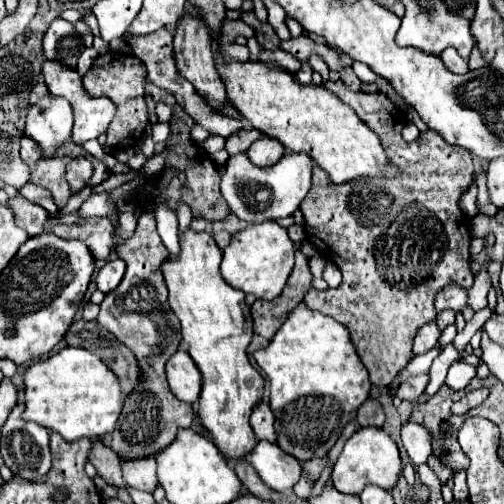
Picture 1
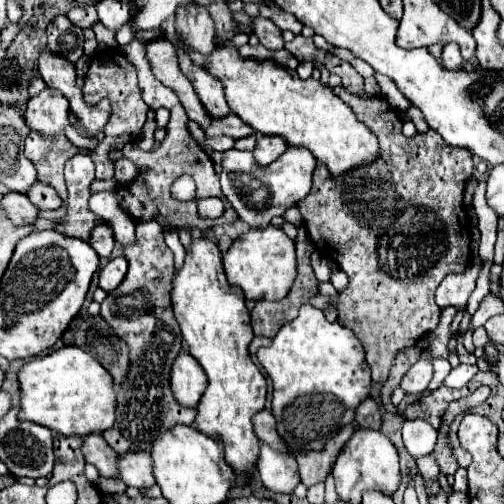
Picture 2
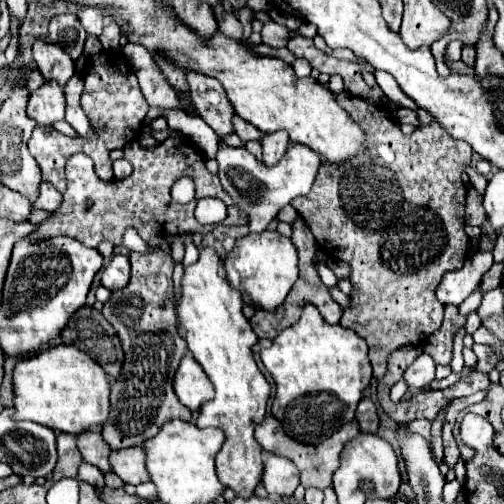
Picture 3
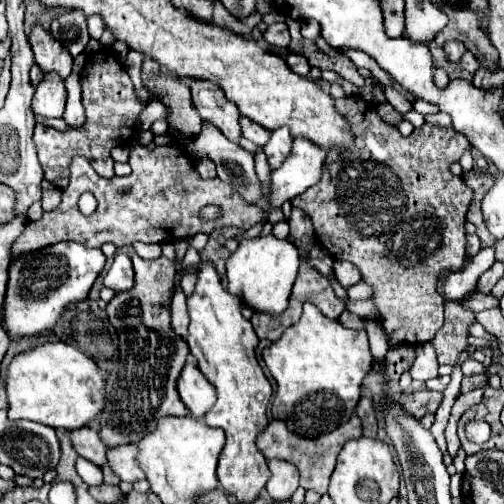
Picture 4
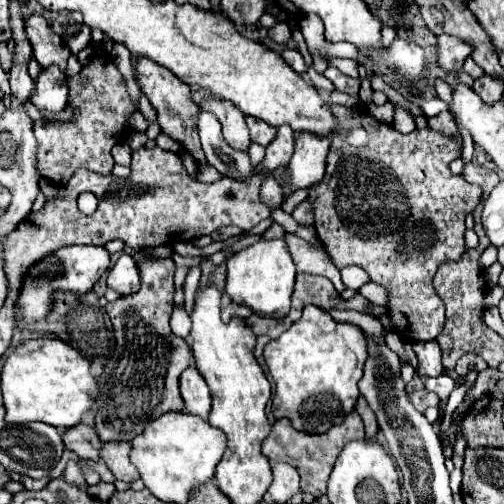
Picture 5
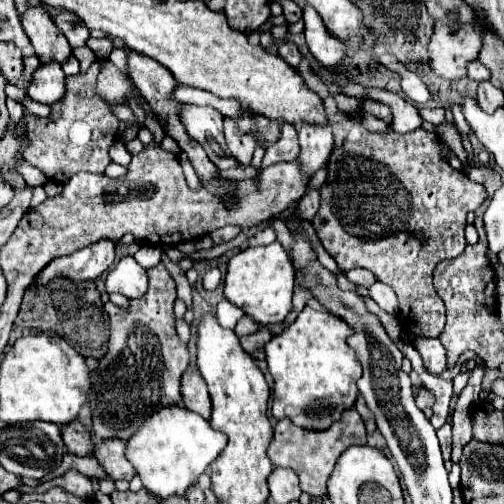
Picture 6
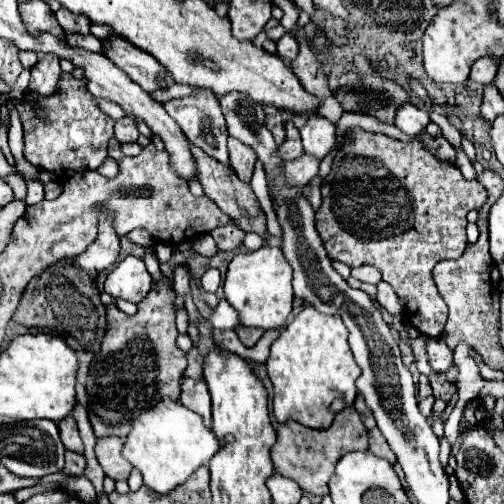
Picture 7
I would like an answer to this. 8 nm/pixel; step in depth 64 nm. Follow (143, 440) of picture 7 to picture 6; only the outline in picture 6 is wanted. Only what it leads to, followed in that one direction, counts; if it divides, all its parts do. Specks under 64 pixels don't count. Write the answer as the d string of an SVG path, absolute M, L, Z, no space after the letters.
M166 406L152 414L128 440L126 458L134 464L144 488L154 496L184 496L184 492L210 470L212 462L226 448L226 440L228 438L212 430L200 414L192 414L182 406Z

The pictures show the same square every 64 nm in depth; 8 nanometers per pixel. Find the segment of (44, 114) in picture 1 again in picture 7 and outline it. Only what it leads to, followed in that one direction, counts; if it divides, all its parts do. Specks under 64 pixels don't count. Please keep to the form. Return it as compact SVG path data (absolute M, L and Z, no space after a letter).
M44 54L40 56L38 64L30 70L30 92L48 98L58 92L58 80L62 76L58 56L56 54Z

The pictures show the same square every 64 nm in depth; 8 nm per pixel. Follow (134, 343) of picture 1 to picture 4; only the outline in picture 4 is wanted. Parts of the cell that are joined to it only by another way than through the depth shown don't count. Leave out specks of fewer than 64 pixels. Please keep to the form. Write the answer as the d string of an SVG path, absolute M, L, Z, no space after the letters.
M132 256L134 264L134 286L126 292L118 292L106 306L106 314L110 324L118 330L120 338L120 360L112 374L106 378L106 406L100 414L100 438L108 448L116 448L122 444L136 444L142 436L152 432L160 418L164 416L188 416L188 408L182 404L178 392L176 392L176 378L180 370L184 368L186 356L188 356L188 344L172 330L172 312L170 312L170 300L174 290L174 274L176 264L168 258L154 258L144 260L140 256Z

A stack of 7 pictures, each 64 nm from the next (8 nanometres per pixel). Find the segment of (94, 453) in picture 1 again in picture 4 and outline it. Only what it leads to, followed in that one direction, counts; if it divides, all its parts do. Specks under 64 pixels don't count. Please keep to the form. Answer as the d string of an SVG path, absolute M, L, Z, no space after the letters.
M84 426L84 428L78 428L78 430L70 432L70 440L72 440L76 452L78 452L82 458L90 460L90 462L96 464L96 466L106 466L106 464L108 464L108 462L106 462L106 450L108 450L108 448L106 448L106 444L100 440L98 432L94 432L94 430L90 430L88 426Z

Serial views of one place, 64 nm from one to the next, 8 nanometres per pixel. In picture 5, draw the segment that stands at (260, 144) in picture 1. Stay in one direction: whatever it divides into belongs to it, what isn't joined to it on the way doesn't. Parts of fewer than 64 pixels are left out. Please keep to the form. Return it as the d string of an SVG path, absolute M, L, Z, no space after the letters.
M280 126L276 138L266 148L264 160L254 169L254 174L260 173L262 170L272 172L272 170L288 164L292 152L294 152L294 132L288 126Z

